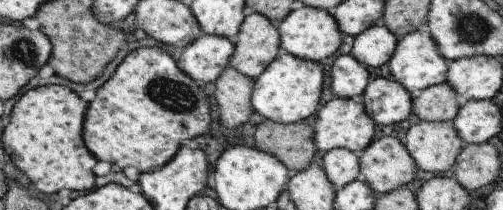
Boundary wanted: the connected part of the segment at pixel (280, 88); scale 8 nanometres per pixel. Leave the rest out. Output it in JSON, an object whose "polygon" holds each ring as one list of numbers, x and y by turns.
{"polygon":[[281,51,266,67,266,71,260,77,255,77,252,107,258,115,276,123,288,124,311,119,321,107,319,102,323,83,324,67,320,62,300,59,292,53]]}

